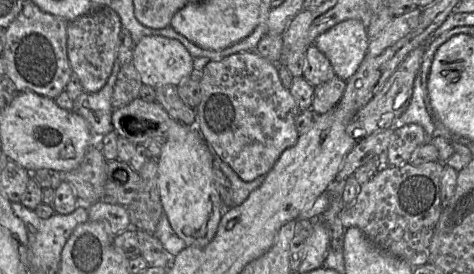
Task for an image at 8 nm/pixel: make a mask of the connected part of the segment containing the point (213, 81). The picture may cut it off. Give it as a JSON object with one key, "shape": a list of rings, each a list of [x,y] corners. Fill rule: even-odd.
{"shape":[[[245,51],[210,61],[199,76],[201,101],[195,108],[196,128],[223,162],[227,163],[245,182],[265,176],[281,154],[294,146],[300,134],[295,126],[300,110],[279,77],[278,64],[269,62],[256,51]]]}

